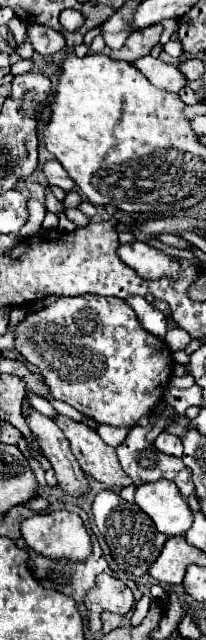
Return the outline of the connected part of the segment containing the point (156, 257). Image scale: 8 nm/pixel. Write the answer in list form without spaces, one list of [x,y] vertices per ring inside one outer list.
[[[142,241],[120,243],[118,257],[144,279],[158,279],[164,275],[178,277],[180,265],[176,261],[176,257],[164,255],[162,251],[156,251]]]

